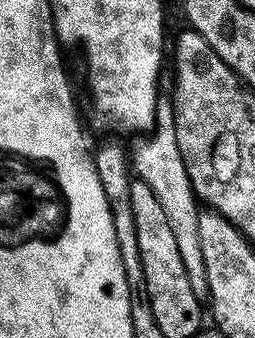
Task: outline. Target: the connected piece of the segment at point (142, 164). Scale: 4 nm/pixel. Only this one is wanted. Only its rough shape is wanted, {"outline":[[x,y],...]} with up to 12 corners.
{"outline":[[161,101],[155,126],[129,162],[157,197],[189,286],[209,300],[197,233],[201,204],[177,149],[175,108]]}

